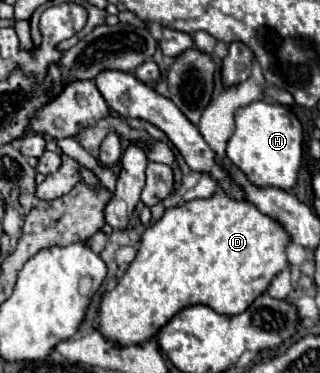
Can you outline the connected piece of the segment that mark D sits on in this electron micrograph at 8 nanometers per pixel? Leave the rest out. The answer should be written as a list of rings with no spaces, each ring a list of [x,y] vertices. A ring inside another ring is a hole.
[[[218,190],[210,198],[196,198],[166,210],[160,222],[146,228],[140,242],[142,244],[134,262],[128,266],[118,284],[104,294],[100,304],[100,334],[124,346],[140,344],[152,338],[176,312],[190,304],[206,304],[228,316],[244,312],[268,290],[270,282],[290,266],[286,246],[292,240],[280,222],[258,212],[250,200],[236,200],[224,190]]]

